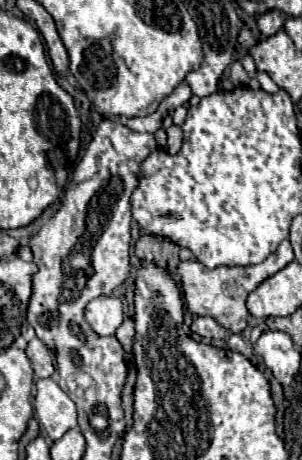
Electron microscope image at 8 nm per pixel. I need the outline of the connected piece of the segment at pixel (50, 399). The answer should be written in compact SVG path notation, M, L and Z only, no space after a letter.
M52 378L36 382L34 410L54 442L60 440L60 436L64 436L68 430L78 428L76 404L68 398L66 392L62 392L62 388Z

